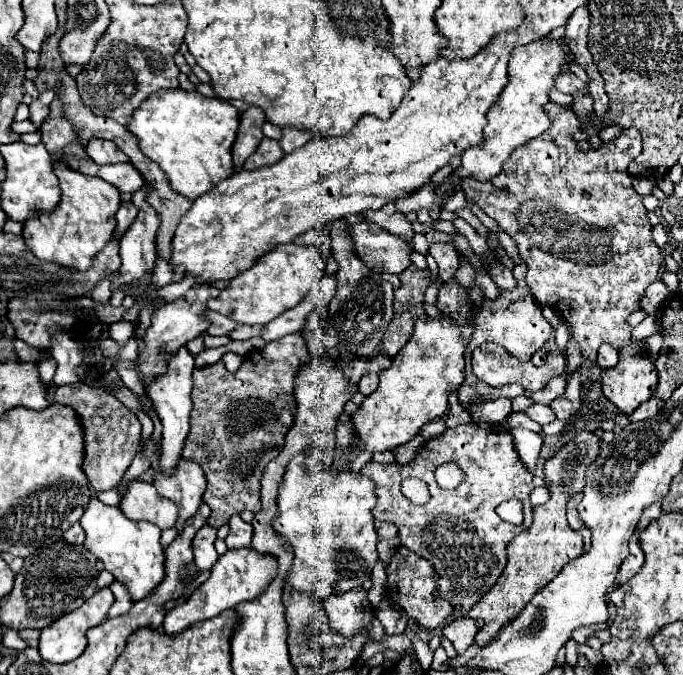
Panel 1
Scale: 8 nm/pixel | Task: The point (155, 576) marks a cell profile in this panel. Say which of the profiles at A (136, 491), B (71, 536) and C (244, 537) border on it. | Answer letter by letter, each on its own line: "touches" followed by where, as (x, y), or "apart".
A: touches (138, 521)
B: touches (84, 531)
C: apart

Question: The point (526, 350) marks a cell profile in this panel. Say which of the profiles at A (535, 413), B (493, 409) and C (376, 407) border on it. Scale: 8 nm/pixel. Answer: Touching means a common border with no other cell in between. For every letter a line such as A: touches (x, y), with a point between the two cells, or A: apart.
A: apart
B: apart
C: touches (473, 329)

